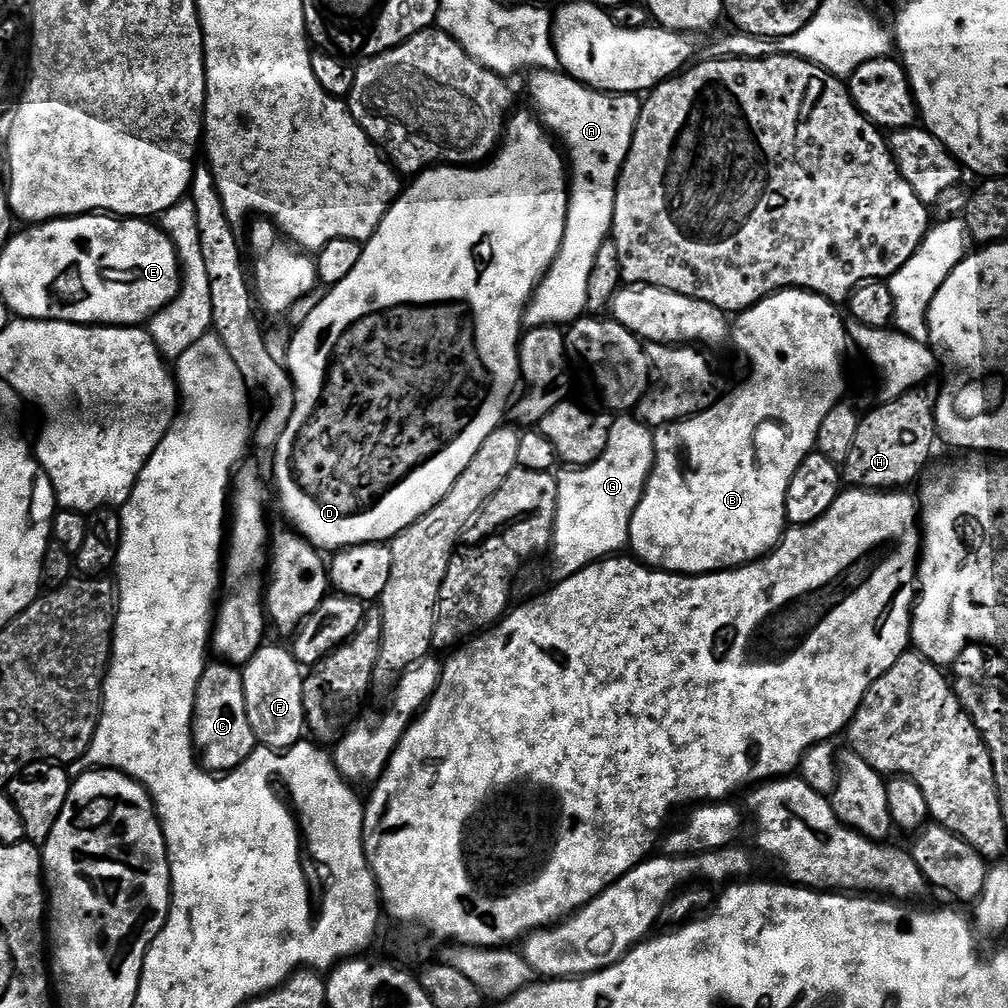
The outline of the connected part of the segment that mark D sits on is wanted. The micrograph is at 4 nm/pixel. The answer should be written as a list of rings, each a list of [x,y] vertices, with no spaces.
[[[531,111],[518,112],[511,117],[512,125],[511,120],[507,125],[508,137],[503,137],[502,147],[490,162],[479,166],[429,168],[411,181],[412,188],[405,187],[401,191],[386,218],[382,218],[376,233],[364,244],[358,266],[354,266],[342,282],[331,285],[325,291],[328,293],[309,310],[308,317],[301,322],[300,329],[288,344],[286,368],[296,379],[296,384],[292,411],[288,414],[280,440],[274,445],[276,461],[272,464],[272,476],[276,479],[280,508],[292,523],[289,525],[325,553],[335,554],[359,544],[391,542],[402,530],[438,506],[446,494],[450,494],[450,486],[454,486],[454,482],[458,482],[458,474],[474,462],[474,454],[478,454],[482,442],[486,442],[495,428],[505,423],[506,409],[520,380],[520,341],[528,305],[564,244],[570,199],[570,168],[565,153]]]

